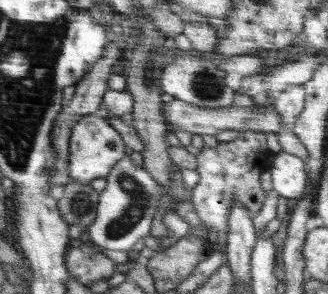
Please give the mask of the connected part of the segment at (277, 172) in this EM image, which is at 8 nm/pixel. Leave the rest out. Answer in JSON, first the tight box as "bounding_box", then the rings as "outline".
{"bounding_box":[270,151,306,198],"outline":[[[284,151],[279,152],[275,155],[270,169],[274,191],[285,198],[300,197],[306,189],[306,170],[300,157]]]}

